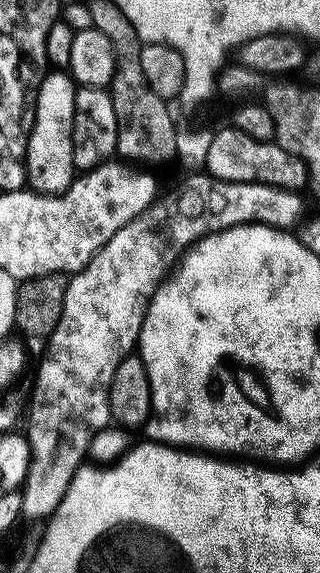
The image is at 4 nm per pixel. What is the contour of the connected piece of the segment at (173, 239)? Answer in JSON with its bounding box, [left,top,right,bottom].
[21,173,304,521]

